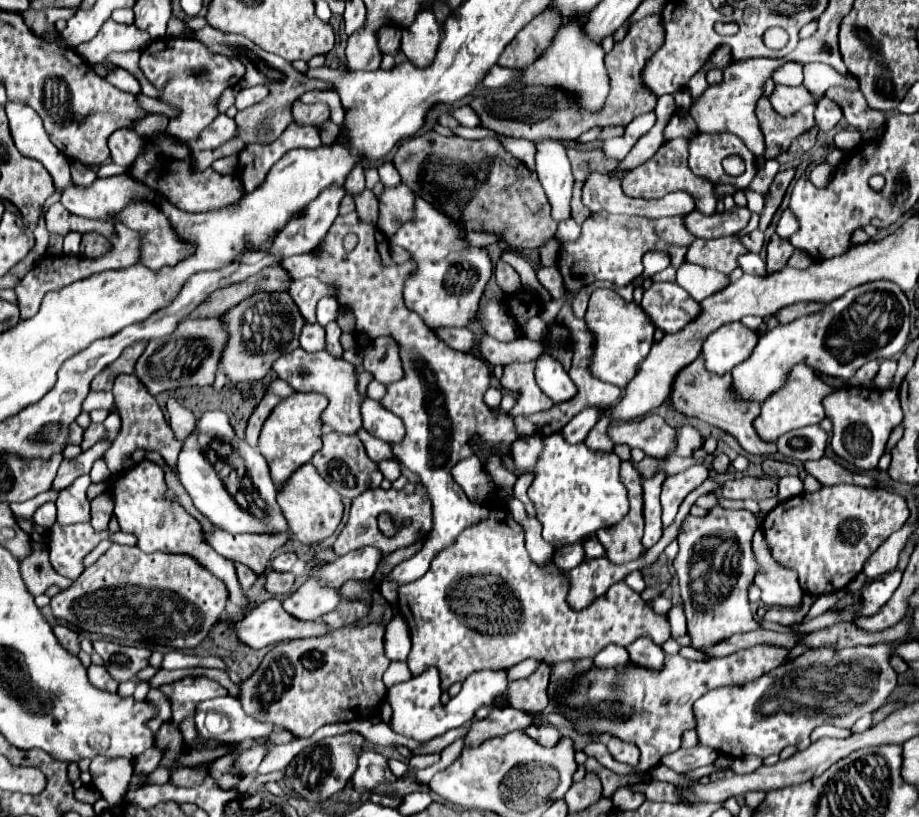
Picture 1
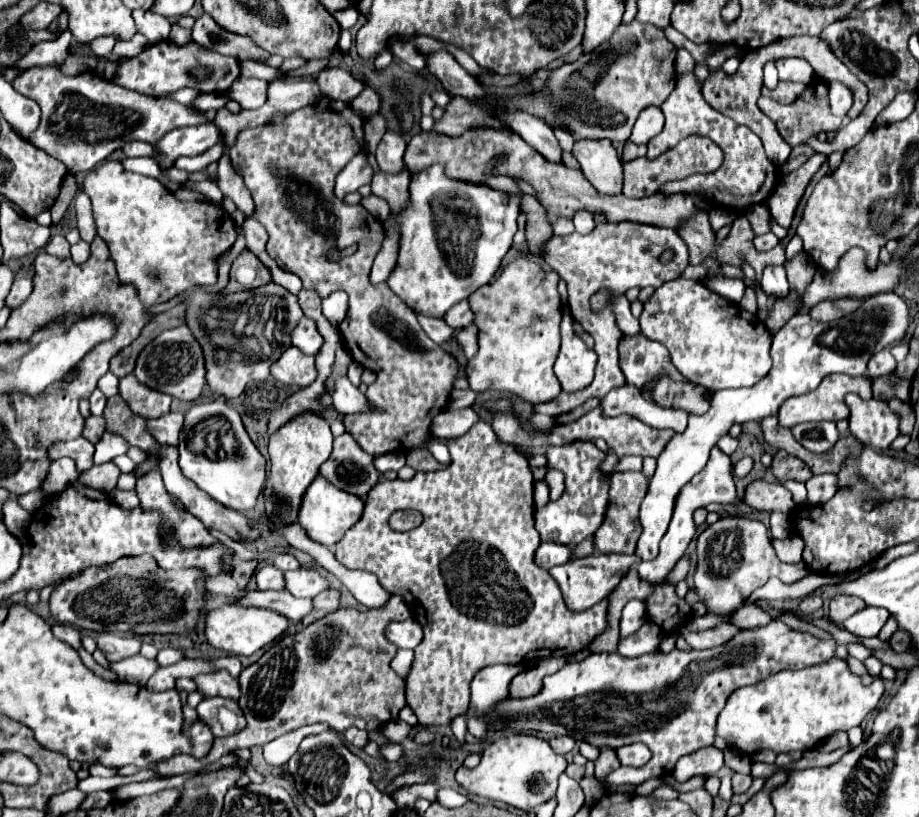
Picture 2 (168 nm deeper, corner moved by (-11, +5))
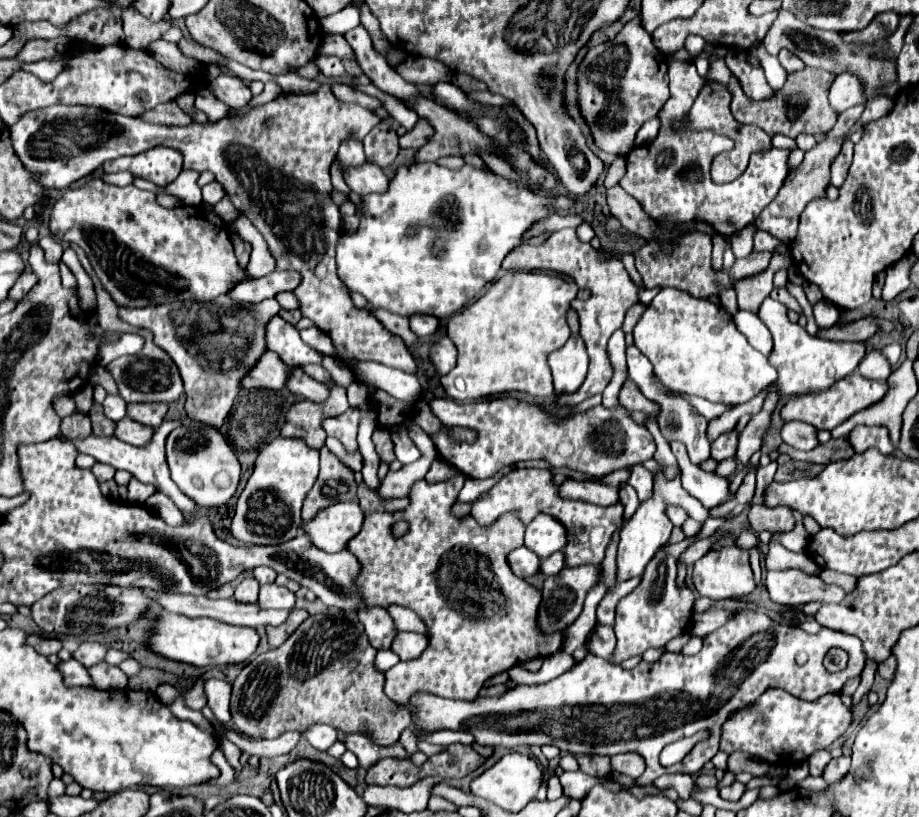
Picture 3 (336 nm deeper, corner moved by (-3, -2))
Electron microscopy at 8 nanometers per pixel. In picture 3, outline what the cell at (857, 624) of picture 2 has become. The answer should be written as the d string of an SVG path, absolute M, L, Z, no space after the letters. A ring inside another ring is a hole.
M740 608L740 610L734 610L734 614L728 618L728 622L726 622L722 628L718 628L716 632L712 632L712 634L708 634L708 636L704 638L702 650L700 650L698 654L694 654L694 656L662 654L662 658L660 658L658 662L650 662L650 664L648 664L648 662L640 662L640 664L638 664L636 668L632 668L632 670L622 670L622 668L616 666L616 664L608 664L604 658L598 658L598 656L588 654L582 662L576 664L576 668L564 672L564 676L558 676L558 678L554 678L554 680L550 680L550 682L546 682L546 684L516 686L516 688L512 688L512 690L506 690L502 696L476 698L476 700L470 700L470 702L466 702L466 700L448 700L448 698L440 698L440 696L426 694L426 692L416 692L406 704L402 704L402 708L406 708L406 710L410 712L412 722L422 724L422 726L428 728L426 734L432 734L432 732L438 732L438 730L460 730L460 732L470 732L470 734L476 738L478 744L486 744L486 746L506 746L506 748L526 746L526 748L528 748L528 746L532 746L532 744L536 744L536 746L554 744L554 746L558 746L564 754L602 754L602 756L614 756L614 754L622 754L622 752L636 752L636 754L640 754L640 756L646 760L646 772L636 780L636 784L646 786L646 784L652 784L652 782L654 782L658 776L662 776L662 774L682 772L682 774L696 776L696 774L702 770L702 766L704 766L708 760L712 760L712 756L718 752L718 744L720 744L720 736L722 736L722 724L724 724L732 714L736 714L738 710L742 710L742 708L746 708L746 706L752 706L768 688L784 688L786 692L790 692L792 696L796 696L796 698L800 698L800 700L816 700L816 698L820 698L820 696L824 696L824 694L840 692L842 686L846 684L846 680L850 680L850 678L854 678L854 676L860 676L862 668L864 668L864 652L862 652L862 644L860 644L860 640L856 640L856 636L844 636L844 634L840 634L840 632L832 632L832 630L826 630L826 628L822 628L818 634L808 634L808 632L804 632L804 630L798 628L798 626L774 622L774 620L770 620L770 618L768 618L766 614L762 614L762 612L748 610L748 608ZM830 648L842 648L844 652L848 652L848 666L846 666L846 670L830 674L824 666L822 666L822 660L824 660L824 656L826 656L826 652L828 652ZM700 730L710 730L710 738L704 740L704 742L698 742L698 744L686 754L686 758L684 758L682 762L678 762L678 764L674 764L674 766L670 766L670 768L660 766L658 756L660 756L660 752L662 752L662 748L664 748L666 744L672 744L672 742L676 742L676 740L680 740L680 738L688 738L688 736L692 736L692 734L696 734L696 732L700 732Z

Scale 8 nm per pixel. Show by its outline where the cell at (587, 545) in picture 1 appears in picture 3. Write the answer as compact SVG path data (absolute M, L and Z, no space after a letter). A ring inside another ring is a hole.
M556 552L550 558L540 562L540 574L542 576L556 576L564 568L564 552Z

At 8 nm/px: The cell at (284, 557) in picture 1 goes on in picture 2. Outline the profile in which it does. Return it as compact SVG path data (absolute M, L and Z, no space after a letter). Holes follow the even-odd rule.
M280 553L280 555L274 557L274 567L282 569L282 571L288 571L288 569L300 567L300 561L294 555L290 555L290 553Z

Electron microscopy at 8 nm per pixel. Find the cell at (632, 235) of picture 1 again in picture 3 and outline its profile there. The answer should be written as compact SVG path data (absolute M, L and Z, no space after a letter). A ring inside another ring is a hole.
M566 228L560 232L554 232L550 236L550 240L546 240L540 246L524 244L524 246L516 248L516 252L512 252L504 260L502 268L504 270L554 270L554 272L574 278L580 288L586 288L592 292L592 296L588 300L574 300L572 302L572 308L580 316L580 336L588 348L588 358L590 358L588 376L586 376L584 384L574 394L558 396L558 402L562 406L576 406L578 402L582 402L594 394L600 394L612 378L612 364L606 354L608 338L622 326L626 310L638 302L638 290L640 290L630 280L622 262L620 260L600 262L600 254L588 242L580 242L574 228Z

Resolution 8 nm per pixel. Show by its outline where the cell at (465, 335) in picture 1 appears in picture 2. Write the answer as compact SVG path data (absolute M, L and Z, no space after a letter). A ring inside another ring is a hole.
M420 315L420 325L424 327L424 331L428 333L428 337L432 341L436 341L438 345L446 343L448 339L454 337L454 329L450 325L444 323L444 319L434 319L434 317L424 317Z

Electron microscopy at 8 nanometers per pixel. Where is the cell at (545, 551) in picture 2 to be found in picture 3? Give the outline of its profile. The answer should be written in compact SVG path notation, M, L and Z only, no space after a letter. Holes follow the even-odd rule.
M524 546L514 548L508 554L506 560L508 560L510 570L516 572L516 576L522 576L522 578L534 576L536 574L536 568L540 566L540 558L538 556L532 556L532 552L528 552L528 548L524 548Z

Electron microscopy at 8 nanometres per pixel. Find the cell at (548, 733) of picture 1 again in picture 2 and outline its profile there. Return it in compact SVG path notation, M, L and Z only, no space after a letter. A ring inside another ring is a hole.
M554 737L554 739L550 739L550 747L552 747L556 753L566 755L568 751L572 751L574 739L572 739L572 737Z

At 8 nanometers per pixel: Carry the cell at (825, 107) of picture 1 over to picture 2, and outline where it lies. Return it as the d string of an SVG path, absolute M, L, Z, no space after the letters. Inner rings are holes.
M834 81L830 85L830 107L832 107L832 113L840 119L844 119L852 107L852 93L848 91L846 85Z

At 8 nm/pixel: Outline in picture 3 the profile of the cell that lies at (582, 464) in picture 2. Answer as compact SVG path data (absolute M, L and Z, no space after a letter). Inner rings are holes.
M540 514L526 526L524 546L542 560L562 550L564 540L566 540L566 532L564 528L560 528L560 524L556 524L556 520L552 520L552 516Z

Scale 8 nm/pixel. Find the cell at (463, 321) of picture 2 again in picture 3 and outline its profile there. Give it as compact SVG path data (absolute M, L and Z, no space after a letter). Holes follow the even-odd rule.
M416 314L408 318L410 330L420 338L420 336L434 336L438 332L438 320L428 314Z

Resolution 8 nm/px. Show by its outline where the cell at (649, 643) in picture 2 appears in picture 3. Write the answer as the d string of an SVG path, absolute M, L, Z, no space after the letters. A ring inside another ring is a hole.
M596 624L586 648L590 654L594 656L600 656L600 658L606 658L612 656L612 648L616 646L616 638L614 638L614 630L612 626L606 626L606 624Z

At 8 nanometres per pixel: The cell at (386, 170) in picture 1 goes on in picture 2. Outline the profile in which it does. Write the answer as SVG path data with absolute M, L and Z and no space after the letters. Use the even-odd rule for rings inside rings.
M386 131L376 149L376 159L380 169L392 175L400 173L404 169L404 149L406 141L402 139L402 135L396 131Z

